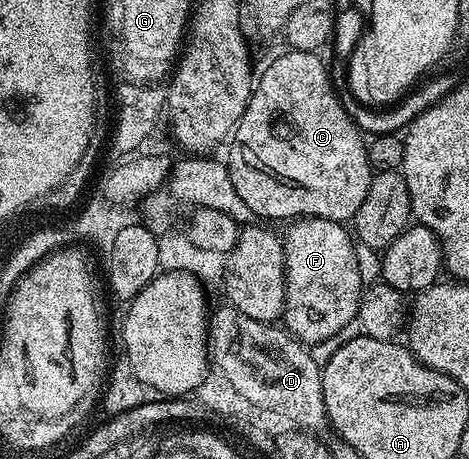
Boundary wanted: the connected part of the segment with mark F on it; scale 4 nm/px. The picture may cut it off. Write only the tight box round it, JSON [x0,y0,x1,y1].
[284,217,364,346]

